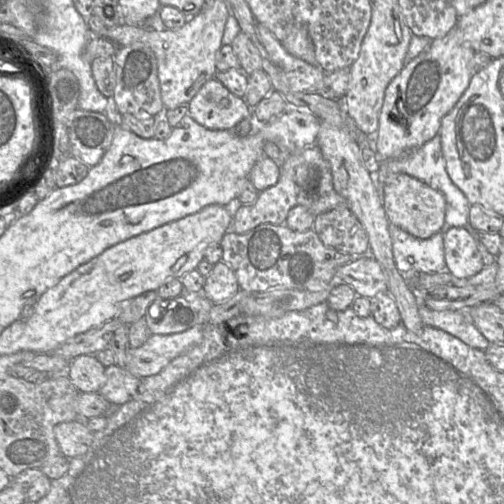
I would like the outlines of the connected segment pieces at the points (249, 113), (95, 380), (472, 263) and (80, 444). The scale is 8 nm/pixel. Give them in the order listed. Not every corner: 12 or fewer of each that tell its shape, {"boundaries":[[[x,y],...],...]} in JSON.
{"boundaries":[[[212,78],[188,103],[205,128],[232,130],[253,108]],[[95,355],[69,361],[68,377],[83,393],[97,393],[105,368]],[[474,231],[445,234],[446,269],[468,279],[483,269]],[[81,419],[59,423],[54,434],[61,455],[85,454],[94,440]]]}

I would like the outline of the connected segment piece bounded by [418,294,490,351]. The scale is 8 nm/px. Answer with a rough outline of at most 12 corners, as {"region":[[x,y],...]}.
{"region":[[425,294],[418,310],[425,326],[443,330],[475,349],[490,345],[467,310],[432,310]]}

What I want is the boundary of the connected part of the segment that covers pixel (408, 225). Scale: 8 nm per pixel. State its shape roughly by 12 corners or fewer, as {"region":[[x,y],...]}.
{"region":[[405,173],[383,184],[390,224],[428,239],[446,216],[443,193]]}

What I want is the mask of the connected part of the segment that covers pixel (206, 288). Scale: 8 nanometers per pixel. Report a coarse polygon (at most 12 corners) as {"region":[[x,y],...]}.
{"region":[[223,261],[205,278],[202,294],[212,304],[240,290],[235,272]]}

